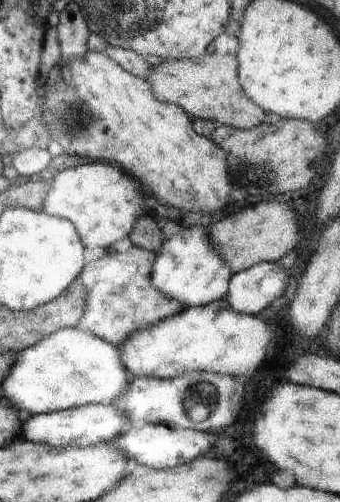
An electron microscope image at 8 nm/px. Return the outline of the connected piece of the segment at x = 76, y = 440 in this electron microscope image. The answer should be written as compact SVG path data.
M85 404L63 411L26 416L20 433L21 438L33 443L50 445L54 448L70 448L110 443L117 434L130 427L132 423L123 412L116 410L114 405Z

